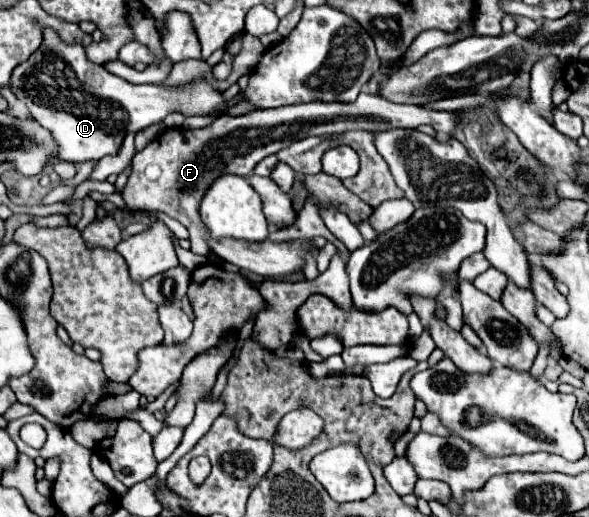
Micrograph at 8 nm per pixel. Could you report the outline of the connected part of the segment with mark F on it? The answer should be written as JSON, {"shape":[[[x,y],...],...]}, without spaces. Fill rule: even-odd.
{"shape":[[[359,93],[353,103],[323,103],[313,101],[305,105],[289,105],[275,109],[259,109],[239,117],[217,117],[203,129],[167,129],[157,141],[151,141],[145,149],[133,157],[127,185],[121,193],[125,205],[137,211],[137,201],[157,201],[157,211],[183,223],[191,233],[191,251],[207,257],[210,249],[205,239],[205,225],[199,217],[199,205],[205,191],[225,173],[249,175],[253,167],[267,155],[289,147],[293,141],[309,135],[333,135],[345,131],[371,131],[371,129],[415,129],[421,123],[431,125],[437,133],[451,135],[457,129],[455,111],[433,111],[417,105],[397,105],[385,97],[373,97]]]}

